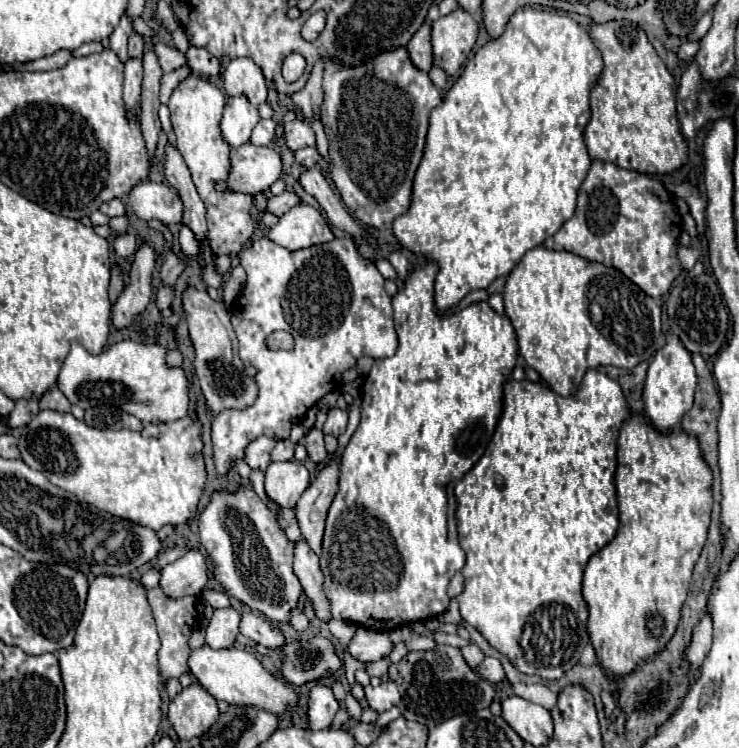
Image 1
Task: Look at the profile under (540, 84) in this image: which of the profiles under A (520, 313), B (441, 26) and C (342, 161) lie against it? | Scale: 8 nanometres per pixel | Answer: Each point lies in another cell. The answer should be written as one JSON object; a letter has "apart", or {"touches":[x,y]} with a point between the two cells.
{"A":{"touches":[523,256]},"B":{"touches":[462,68]},"C":{"touches":[420,162]}}

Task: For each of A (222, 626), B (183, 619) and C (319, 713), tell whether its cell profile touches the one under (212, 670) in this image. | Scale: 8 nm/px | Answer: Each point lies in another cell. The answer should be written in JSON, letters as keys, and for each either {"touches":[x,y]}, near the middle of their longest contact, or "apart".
{"A":{"touches":[219,649]},"B":{"touches":[187,661]},"C":{"touches":[307,720]}}

